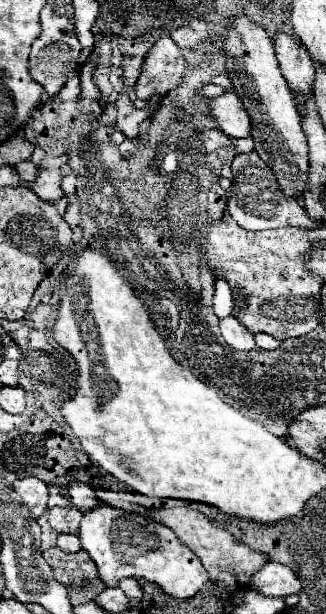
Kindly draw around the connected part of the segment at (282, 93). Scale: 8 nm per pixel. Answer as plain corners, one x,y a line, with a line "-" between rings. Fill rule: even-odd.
240,16
234,20
234,26
230,28
230,52
226,54
228,54
226,62
228,78
232,80
236,94
242,98
250,114
252,138
260,158
272,168
286,198
302,200
308,188
308,172
310,172
308,142
302,130
302,118
294,104
292,92
278,68
272,40
258,24
250,22
246,16

